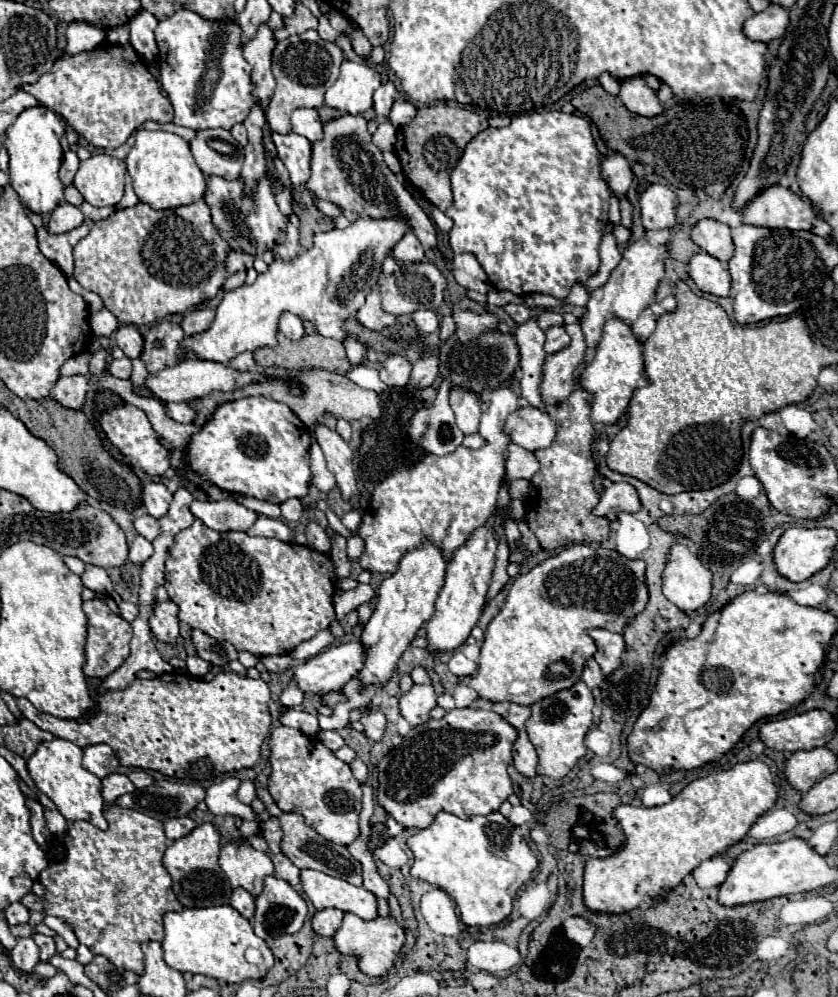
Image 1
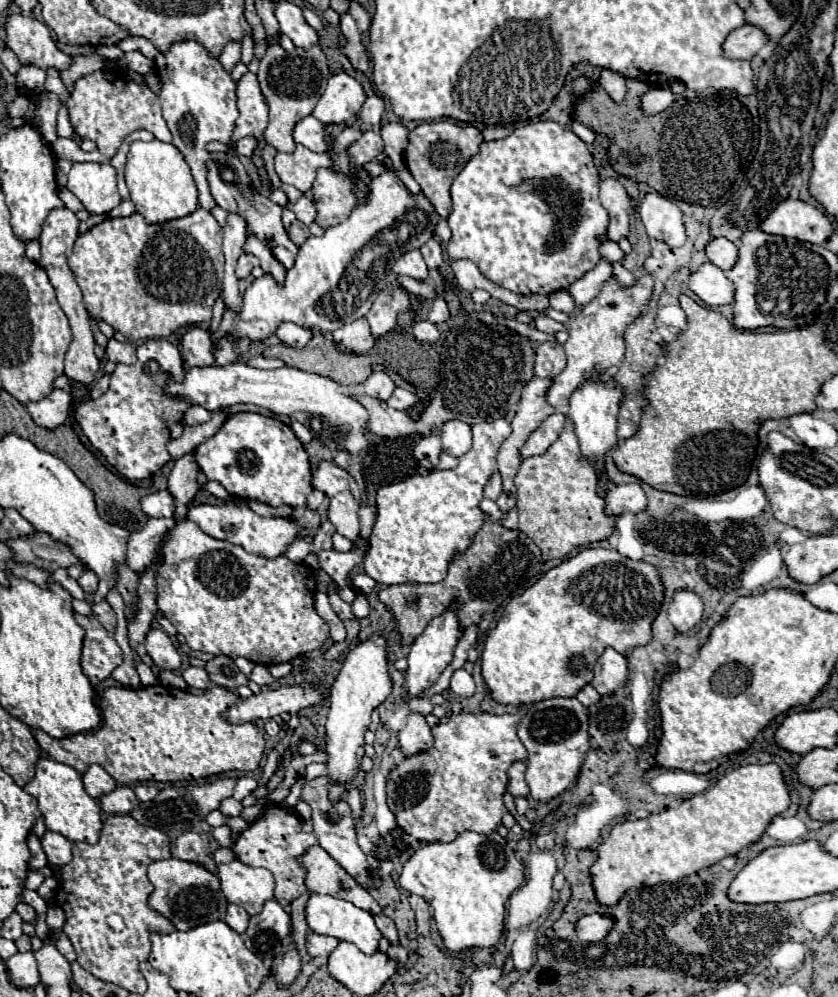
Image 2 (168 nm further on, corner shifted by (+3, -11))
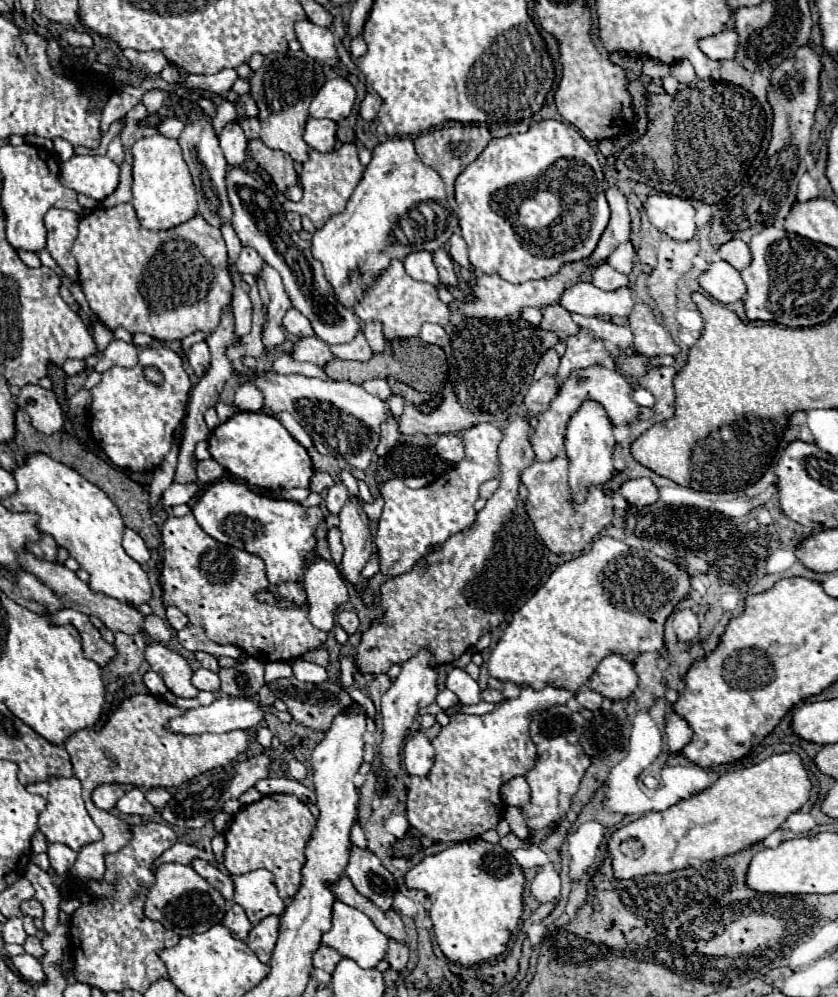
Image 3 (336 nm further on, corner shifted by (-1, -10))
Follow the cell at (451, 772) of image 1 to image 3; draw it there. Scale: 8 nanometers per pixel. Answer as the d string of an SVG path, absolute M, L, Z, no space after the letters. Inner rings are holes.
M545 685L539 691L535 691L533 687L523 687L517 699L507 699L505 703L497 705L493 713L451 715L449 725L445 725L439 731L439 735L431 741L431 745L435 747L435 763L429 777L411 777L409 781L409 791L405 797L409 825L415 827L419 833L429 835L437 841L455 841L455 843L477 839L481 833L495 829L503 813L503 801L499 795L501 785L517 775L527 775L535 767L537 751L535 751L535 743L529 737L531 717L543 709L551 709L553 705L565 705L575 695L577 691L553 687L553 685Z

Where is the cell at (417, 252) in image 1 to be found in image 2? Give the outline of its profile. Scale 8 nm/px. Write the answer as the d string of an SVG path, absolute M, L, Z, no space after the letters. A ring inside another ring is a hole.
M409 250L405 252L393 266L395 274L405 274L415 280L425 280L427 278L427 266L419 250Z

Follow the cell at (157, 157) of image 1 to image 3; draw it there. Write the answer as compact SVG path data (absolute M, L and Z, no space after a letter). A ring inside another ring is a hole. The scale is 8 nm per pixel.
M163 135L139 139L133 145L133 199L131 205L137 213L139 223L145 229L161 231L173 229L197 215L197 195L195 185L181 157L181 147L177 139L167 139Z

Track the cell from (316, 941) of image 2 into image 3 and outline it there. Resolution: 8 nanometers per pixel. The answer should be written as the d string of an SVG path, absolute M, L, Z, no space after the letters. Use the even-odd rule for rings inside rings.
M321 945L317 951L315 951L315 955L313 955L313 965L315 965L315 969L323 969L325 973L333 973L335 971L335 967L337 967L337 963L341 961L341 955L335 951L335 949L329 949L327 945Z

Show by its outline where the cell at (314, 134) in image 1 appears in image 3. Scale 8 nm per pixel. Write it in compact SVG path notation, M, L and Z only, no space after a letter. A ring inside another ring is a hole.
M307 119L305 127L305 143L315 151L333 151L335 147L335 131L337 123L331 119Z

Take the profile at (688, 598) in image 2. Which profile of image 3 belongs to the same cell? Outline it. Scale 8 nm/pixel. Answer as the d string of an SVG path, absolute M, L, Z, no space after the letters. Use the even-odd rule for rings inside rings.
M677 611L673 615L673 629L679 641L691 641L699 635L699 619L693 611Z

